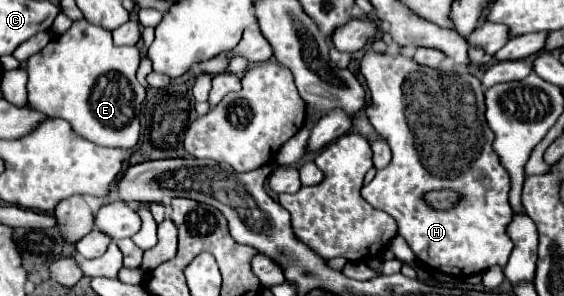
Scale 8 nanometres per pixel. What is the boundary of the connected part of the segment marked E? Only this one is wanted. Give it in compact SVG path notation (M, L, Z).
M87 19L73 21L71 29L63 35L57 35L47 43L39 53L27 59L29 73L29 105L47 117L61 117L73 125L73 129L103 147L121 147L131 149L139 141L139 111L141 101L145 99L145 87L137 81L135 73L139 67L139 49L137 47L119 47L111 39L111 31L99 25L89 23Z

